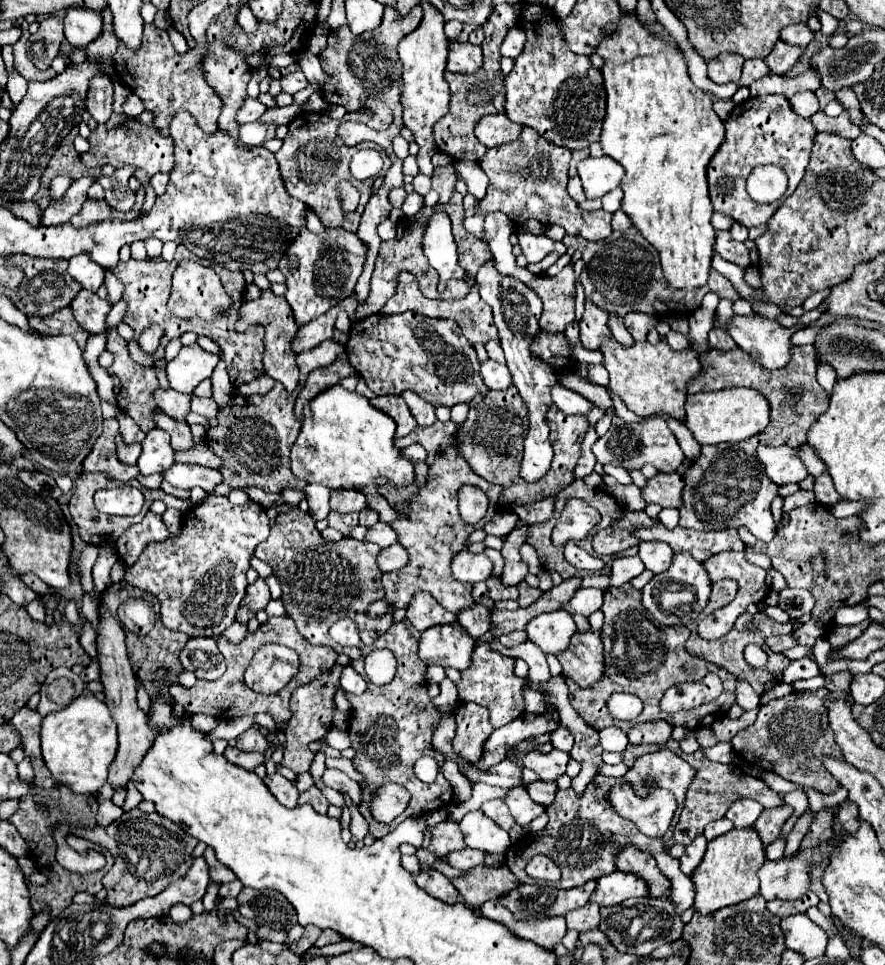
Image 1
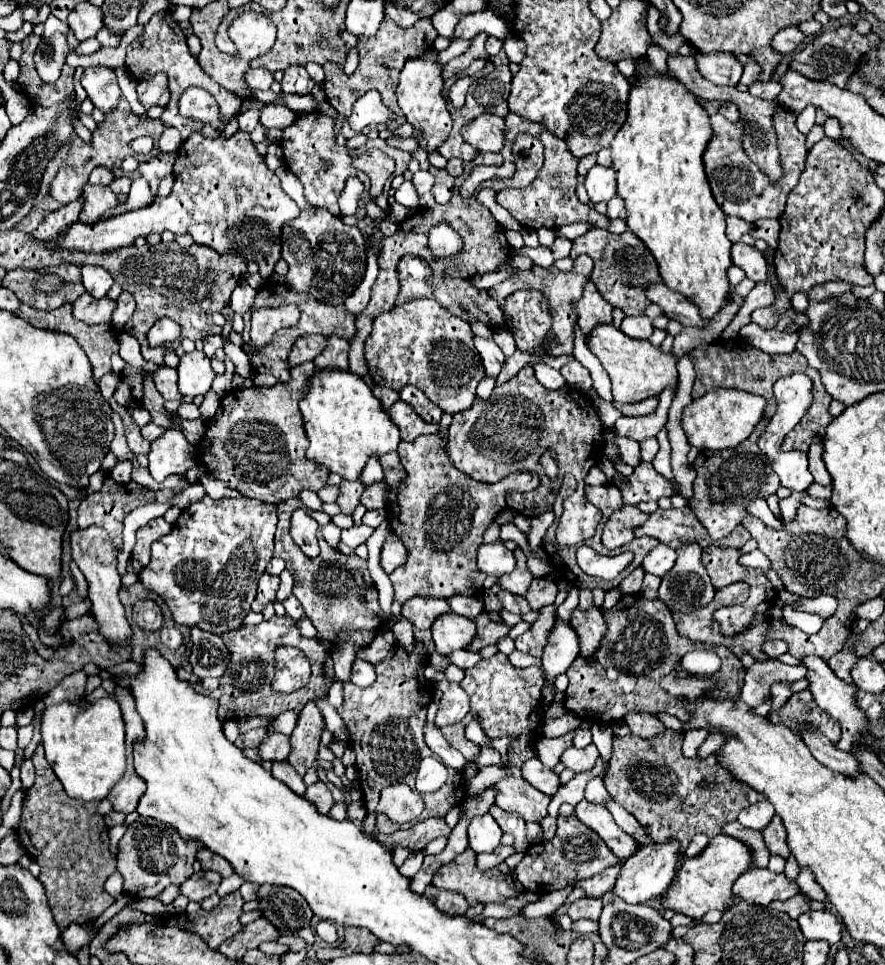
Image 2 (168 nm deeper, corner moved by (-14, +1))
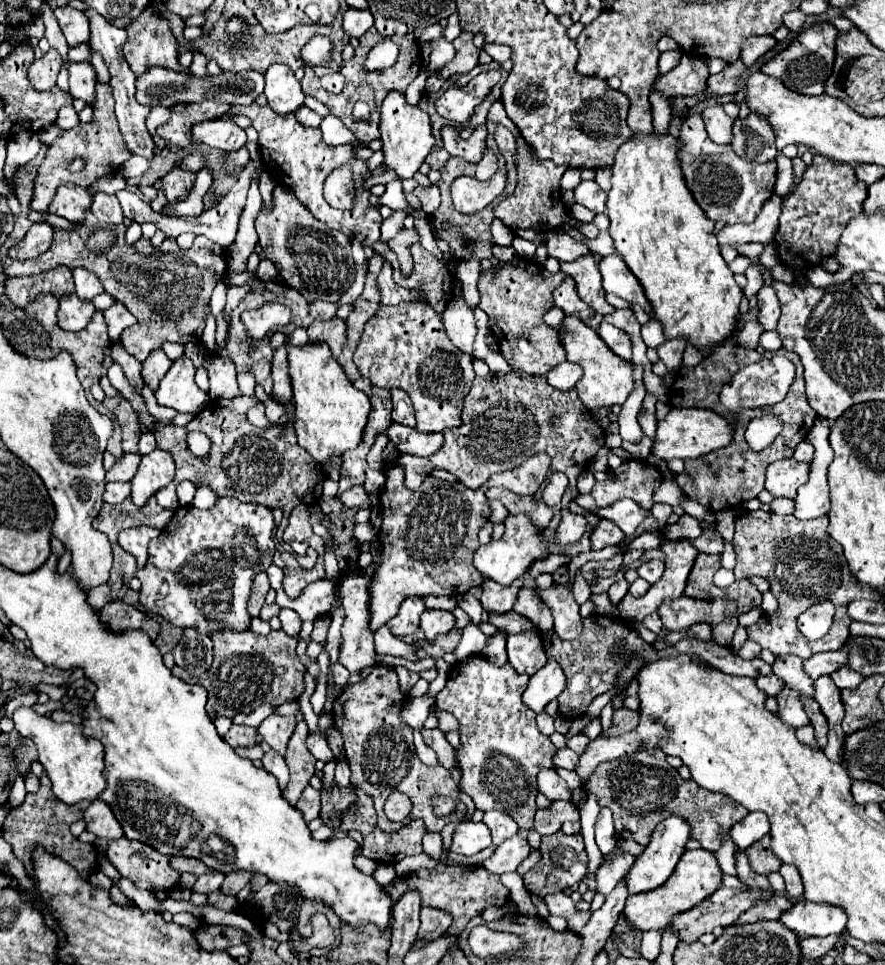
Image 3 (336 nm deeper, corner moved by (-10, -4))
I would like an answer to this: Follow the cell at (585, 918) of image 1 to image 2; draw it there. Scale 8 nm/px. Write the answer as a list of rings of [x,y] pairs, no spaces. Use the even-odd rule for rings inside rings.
[[[582,898],[582,900],[574,900],[568,906],[568,916],[572,920],[580,920],[580,918],[590,918],[590,920],[598,920],[602,912],[602,900],[600,898]]]

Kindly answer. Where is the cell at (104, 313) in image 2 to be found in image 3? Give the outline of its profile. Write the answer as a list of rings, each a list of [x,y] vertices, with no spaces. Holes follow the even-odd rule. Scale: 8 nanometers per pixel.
[[[72,293],[60,299],[58,325],[64,331],[82,331],[90,323],[94,313],[96,307],[90,301],[82,301],[76,293]]]

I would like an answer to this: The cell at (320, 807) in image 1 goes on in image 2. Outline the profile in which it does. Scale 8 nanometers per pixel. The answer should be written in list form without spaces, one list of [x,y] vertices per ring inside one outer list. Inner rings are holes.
[[[318,780],[318,782],[312,784],[312,786],[308,786],[306,792],[304,792],[304,798],[306,798],[308,802],[312,802],[314,808],[318,808],[320,814],[328,814],[328,810],[330,810],[332,804],[334,804],[332,794],[330,794],[330,790],[326,788],[326,784],[324,784],[322,780]]]

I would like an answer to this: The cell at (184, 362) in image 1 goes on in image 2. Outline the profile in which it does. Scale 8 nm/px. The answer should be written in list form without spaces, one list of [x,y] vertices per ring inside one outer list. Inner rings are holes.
[[[194,350],[180,356],[180,364],[176,370],[178,370],[178,390],[182,392],[182,396],[194,398],[210,390],[214,372],[204,352]]]

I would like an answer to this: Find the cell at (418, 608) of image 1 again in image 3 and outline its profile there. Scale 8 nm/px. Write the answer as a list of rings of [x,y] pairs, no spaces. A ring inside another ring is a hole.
[[[410,597],[400,605],[400,611],[396,617],[392,617],[388,621],[390,631],[396,637],[404,637],[404,635],[412,635],[418,631],[420,627],[420,615],[426,609],[424,601],[420,597]]]

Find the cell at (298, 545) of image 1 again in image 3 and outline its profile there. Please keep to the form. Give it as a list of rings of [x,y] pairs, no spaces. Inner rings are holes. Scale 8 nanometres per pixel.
[[[322,553],[322,557],[318,557],[314,569],[308,571],[298,565],[294,555],[274,555],[274,565],[284,569],[284,591],[290,599],[300,597],[306,585],[325,578],[323,556],[324,553]]]

